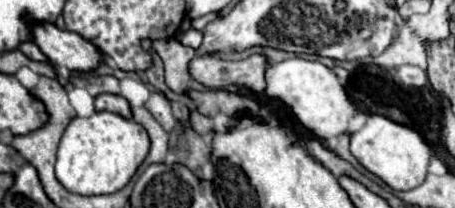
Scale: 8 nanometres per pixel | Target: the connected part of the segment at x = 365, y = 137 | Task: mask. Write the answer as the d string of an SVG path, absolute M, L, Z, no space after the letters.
M369 115L363 129L349 133L349 151L367 171L383 179L395 191L409 191L421 185L425 181L427 163L431 159L431 149L417 131L383 115Z

